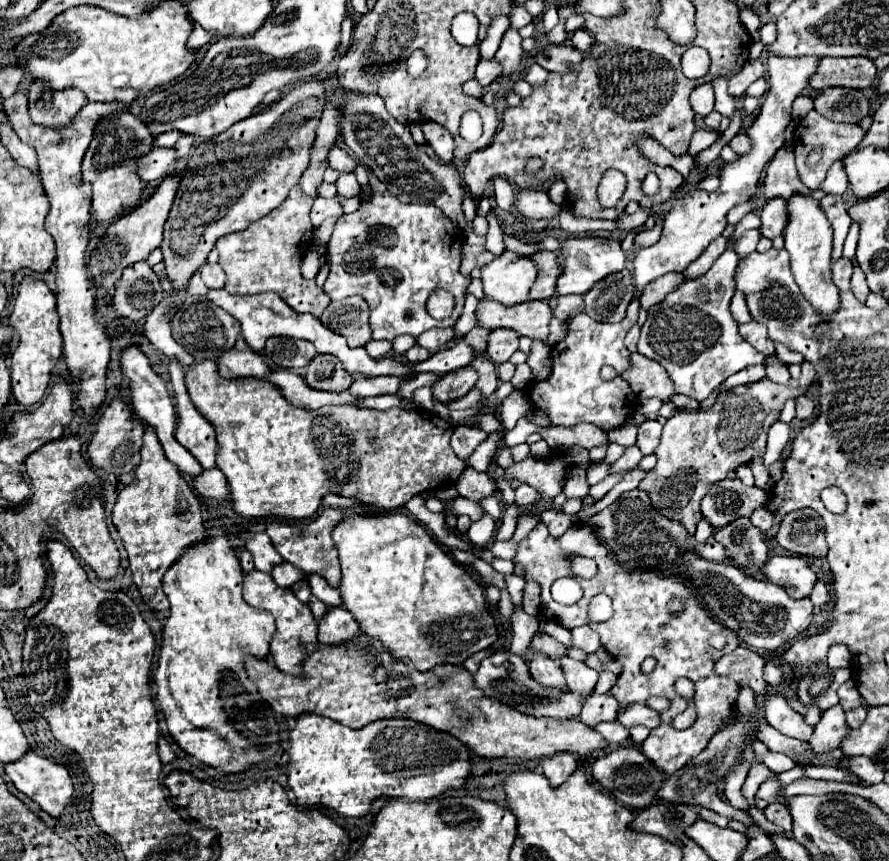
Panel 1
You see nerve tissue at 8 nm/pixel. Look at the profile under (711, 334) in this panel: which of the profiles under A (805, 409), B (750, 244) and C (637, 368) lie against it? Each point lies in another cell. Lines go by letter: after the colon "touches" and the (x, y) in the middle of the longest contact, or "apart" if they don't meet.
A: apart
B: touches (735, 251)
C: touches (661, 366)

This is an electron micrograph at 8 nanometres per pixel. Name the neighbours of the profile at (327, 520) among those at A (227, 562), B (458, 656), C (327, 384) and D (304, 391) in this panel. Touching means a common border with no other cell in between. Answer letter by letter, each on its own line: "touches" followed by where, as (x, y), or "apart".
A: apart
B: touches (337, 551)
C: apart
D: apart

